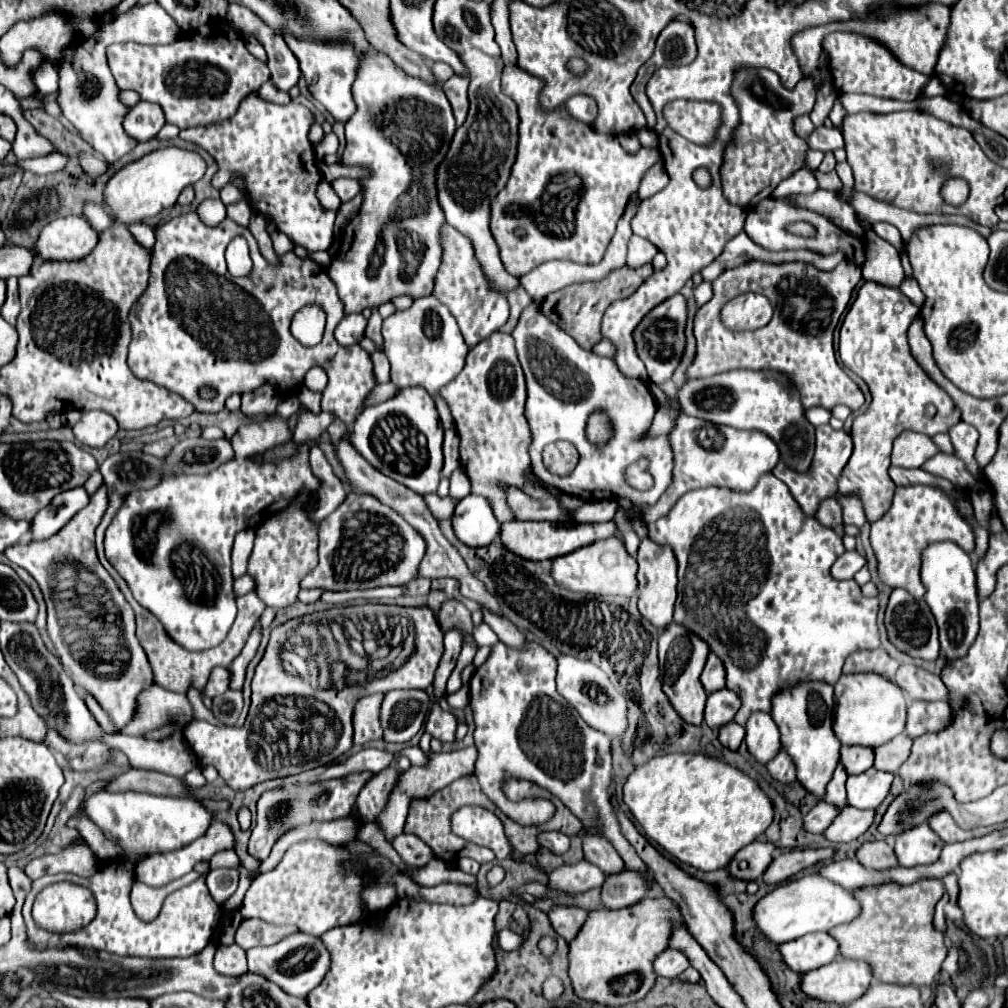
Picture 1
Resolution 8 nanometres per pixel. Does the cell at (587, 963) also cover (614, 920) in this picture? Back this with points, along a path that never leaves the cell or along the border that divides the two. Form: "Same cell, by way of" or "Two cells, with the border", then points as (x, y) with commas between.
Same cell, by way of (600, 936)

